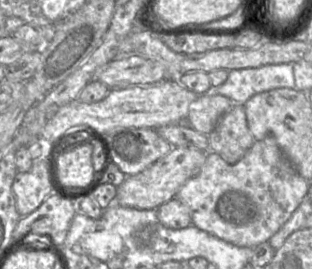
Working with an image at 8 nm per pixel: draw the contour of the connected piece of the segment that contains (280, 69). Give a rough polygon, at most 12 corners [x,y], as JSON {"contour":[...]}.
{"contour":[[293,64],[229,70],[205,94],[244,105],[255,94],[295,88]]}

